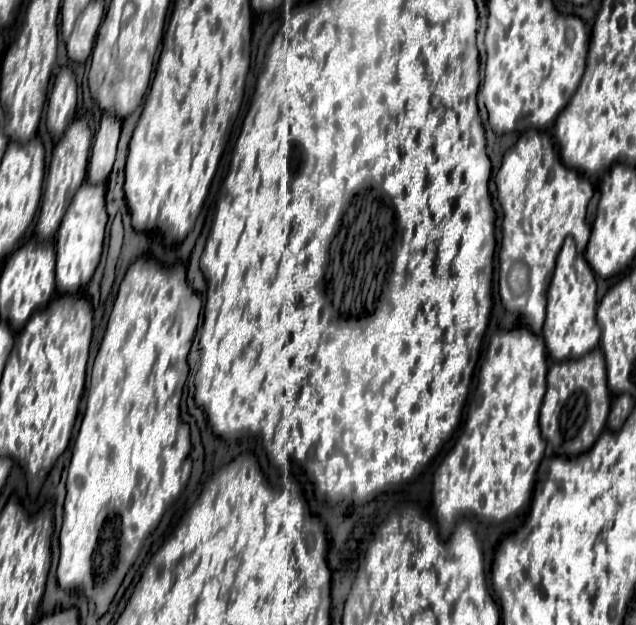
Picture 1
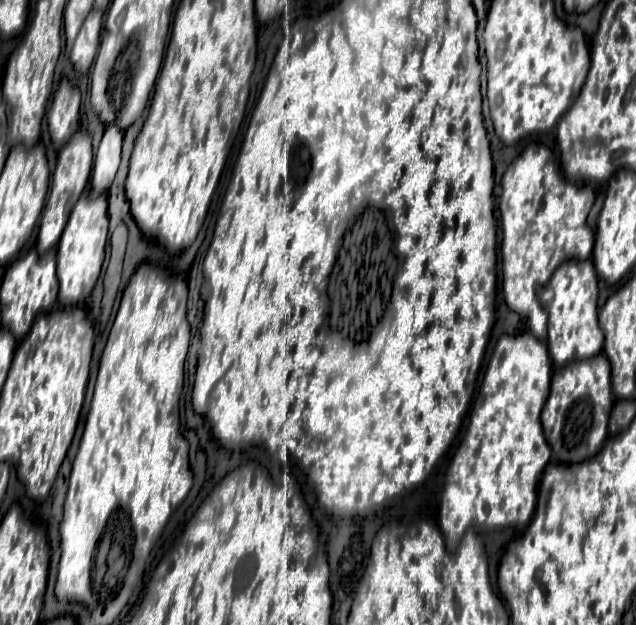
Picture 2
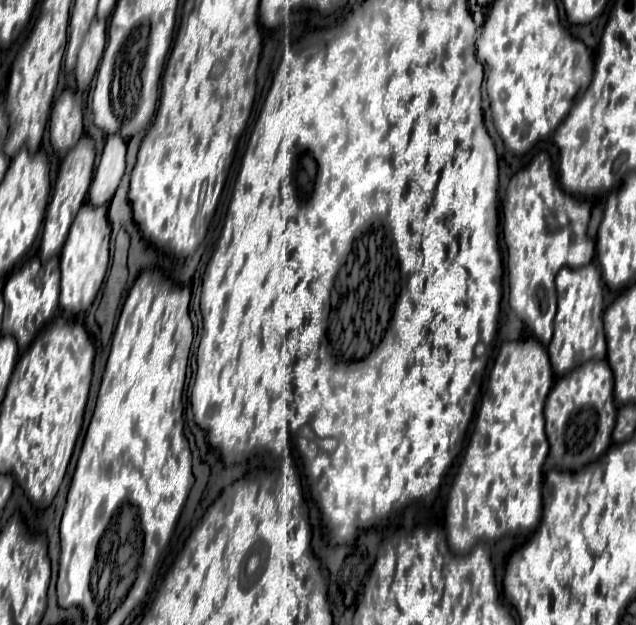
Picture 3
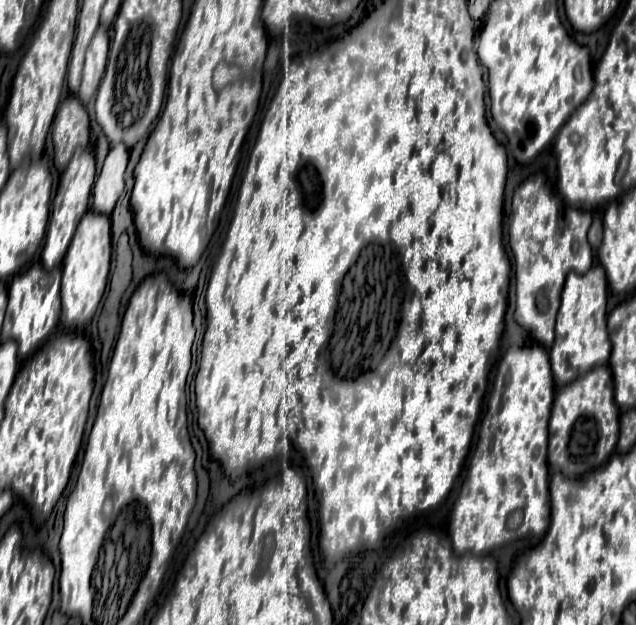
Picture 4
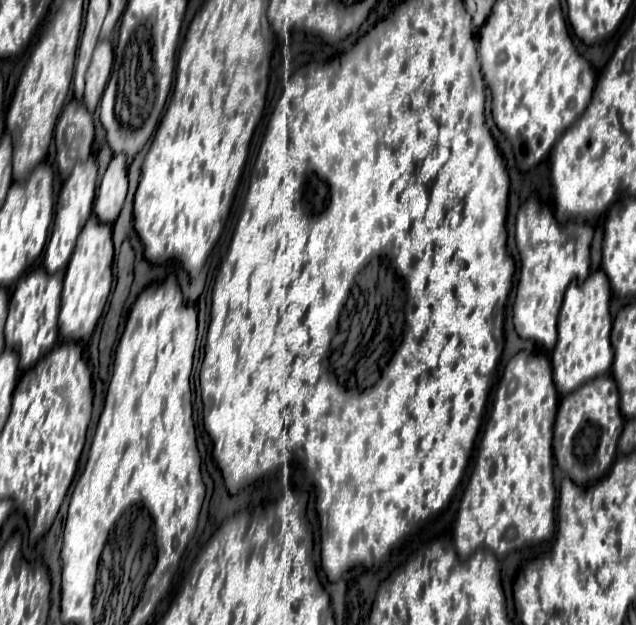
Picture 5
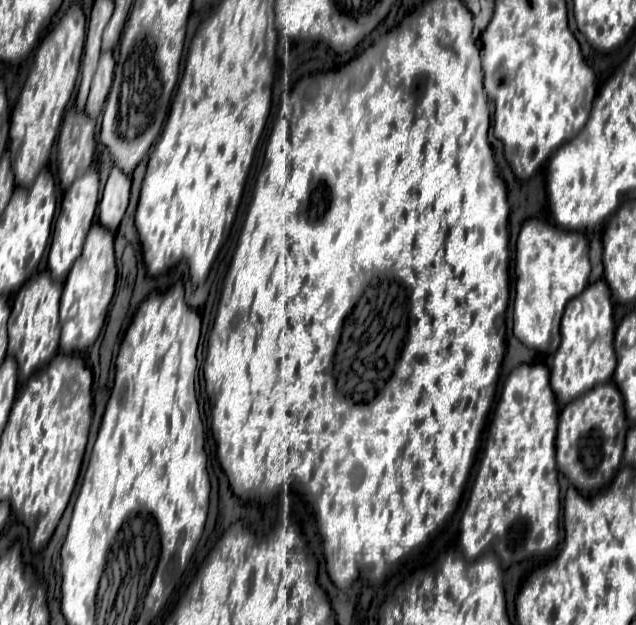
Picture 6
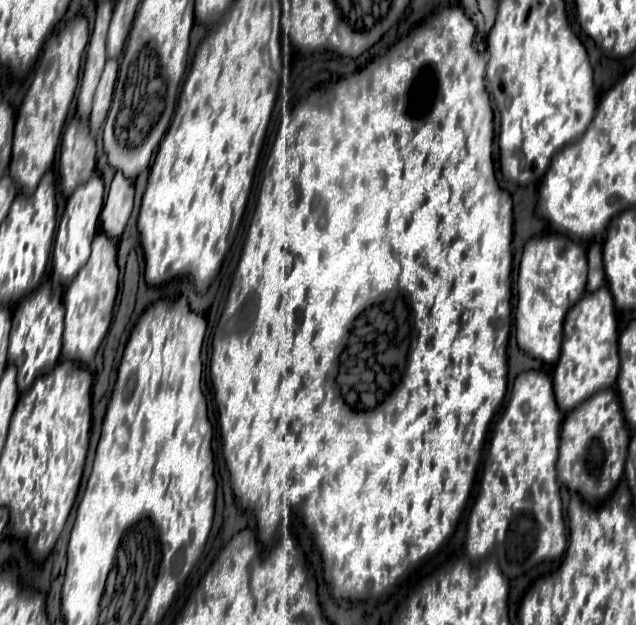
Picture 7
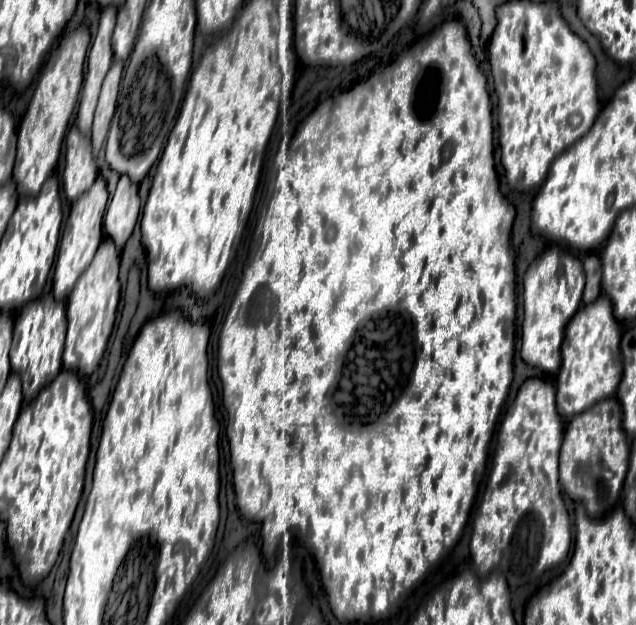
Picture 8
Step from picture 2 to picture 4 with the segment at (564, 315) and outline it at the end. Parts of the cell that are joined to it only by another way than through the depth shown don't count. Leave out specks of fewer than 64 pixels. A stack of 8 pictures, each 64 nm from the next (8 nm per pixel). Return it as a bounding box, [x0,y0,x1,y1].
[550,266,610,386]

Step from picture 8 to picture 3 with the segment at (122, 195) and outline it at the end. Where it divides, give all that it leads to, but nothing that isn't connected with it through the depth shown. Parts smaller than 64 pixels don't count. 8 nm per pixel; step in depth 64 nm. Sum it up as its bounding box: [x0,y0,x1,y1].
[88,136,126,206]

